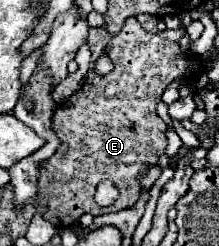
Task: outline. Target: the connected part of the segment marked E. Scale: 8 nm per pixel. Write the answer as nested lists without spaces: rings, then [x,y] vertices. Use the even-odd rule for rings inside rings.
[[[128,18],[124,24],[124,30],[118,36],[108,36],[104,28],[90,28],[88,34],[88,46],[92,52],[92,62],[100,58],[104,52],[114,62],[114,70],[106,76],[98,76],[94,72],[88,72],[82,88],[74,92],[64,104],[56,106],[52,114],[52,130],[60,140],[58,150],[40,164],[40,170],[44,174],[38,176],[38,198],[48,198],[50,210],[44,214],[44,220],[54,224],[56,228],[68,228],[78,226],[78,220],[82,214],[108,214],[108,212],[120,212],[126,208],[132,208],[140,196],[140,172],[148,170],[150,166],[158,164],[158,158],[164,154],[166,148],[166,124],[156,114],[156,104],[160,102],[162,92],[168,88],[172,80],[176,80],[180,74],[188,74],[188,78],[196,76],[200,72],[200,62],[194,58],[192,72],[188,72],[188,66],[192,64],[190,58],[176,58],[180,54],[180,46],[176,42],[170,42],[166,38],[160,38],[158,34],[146,32],[136,18]],[[100,180],[112,180],[116,182],[120,190],[120,198],[110,206],[102,208],[94,202],[94,192]]]

